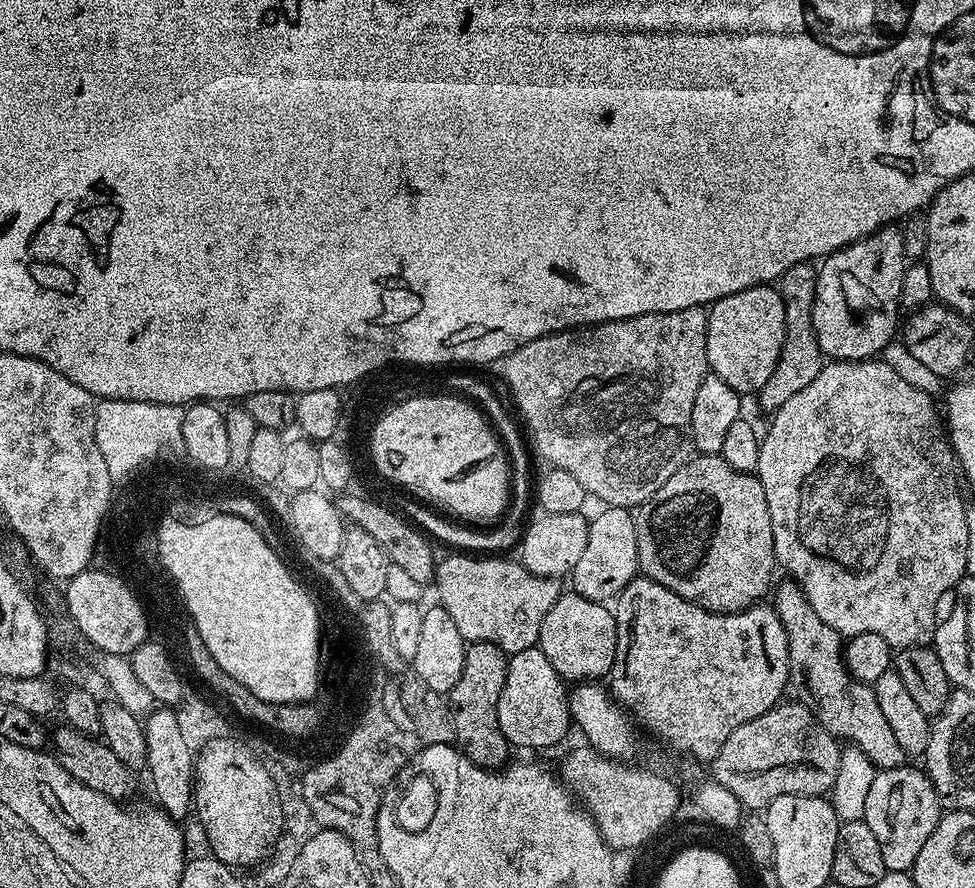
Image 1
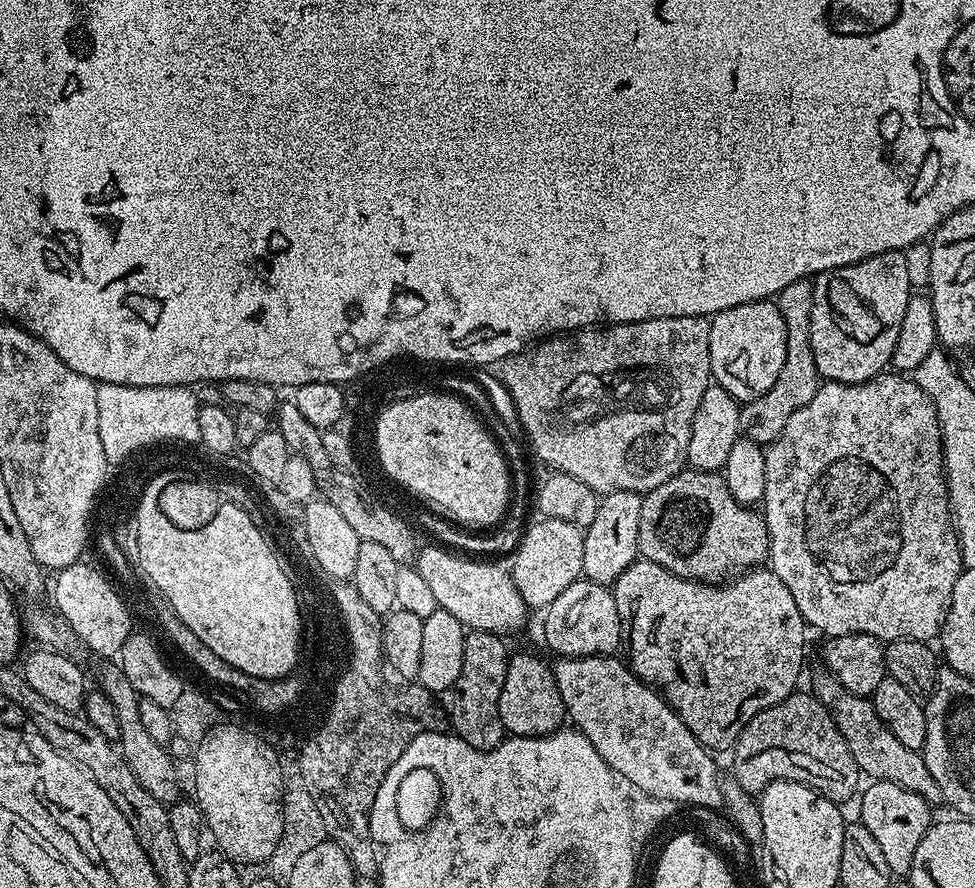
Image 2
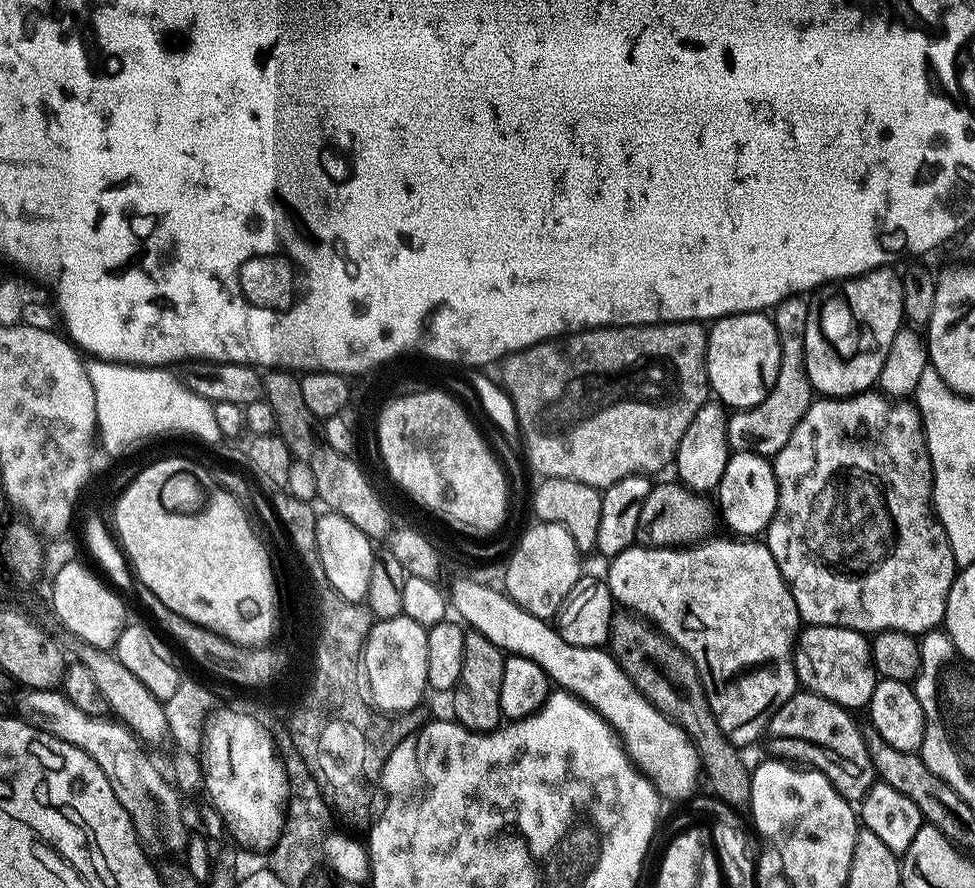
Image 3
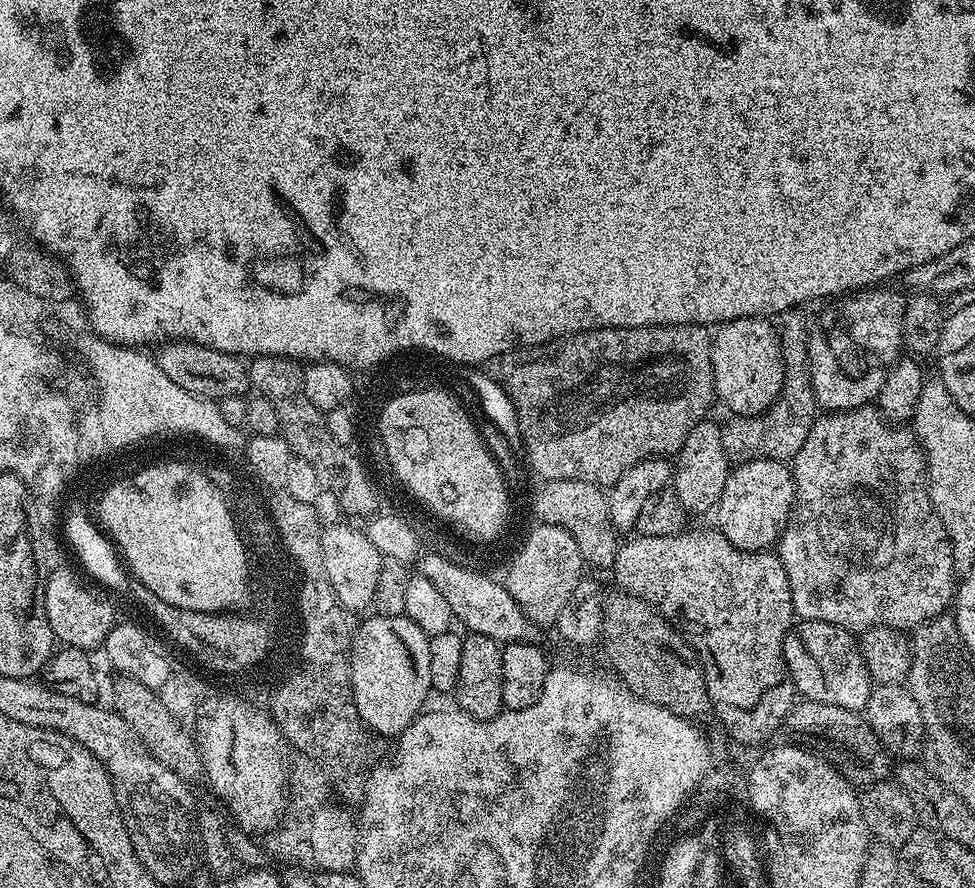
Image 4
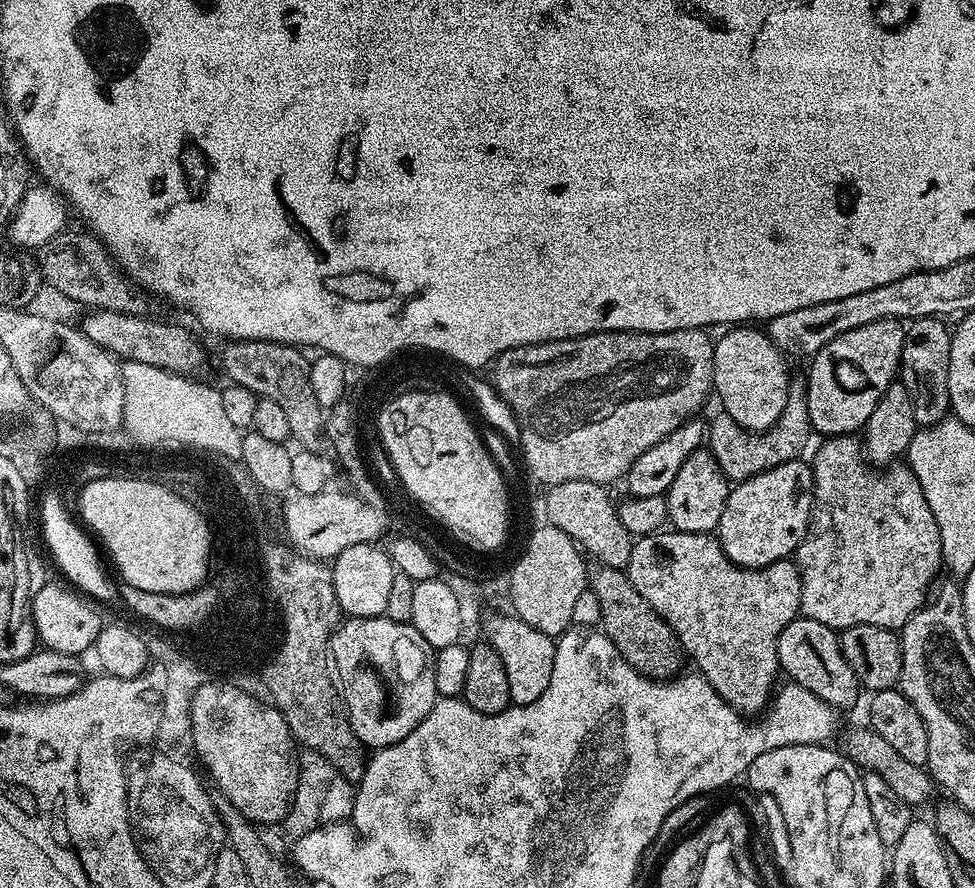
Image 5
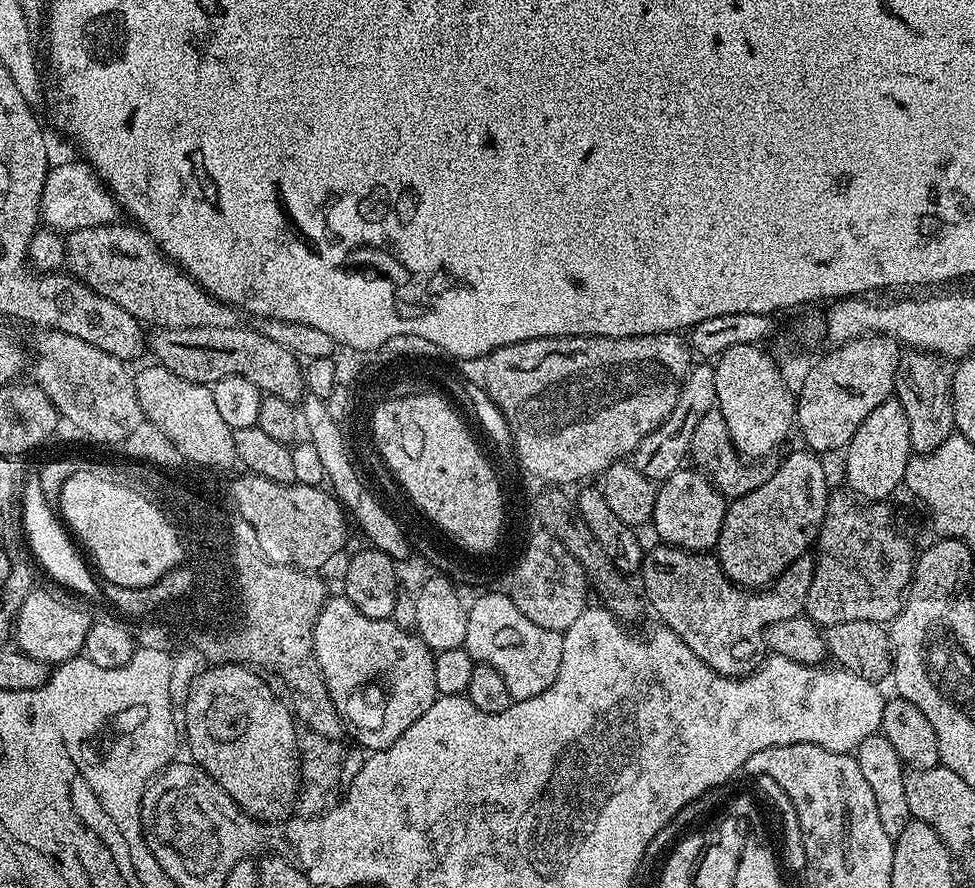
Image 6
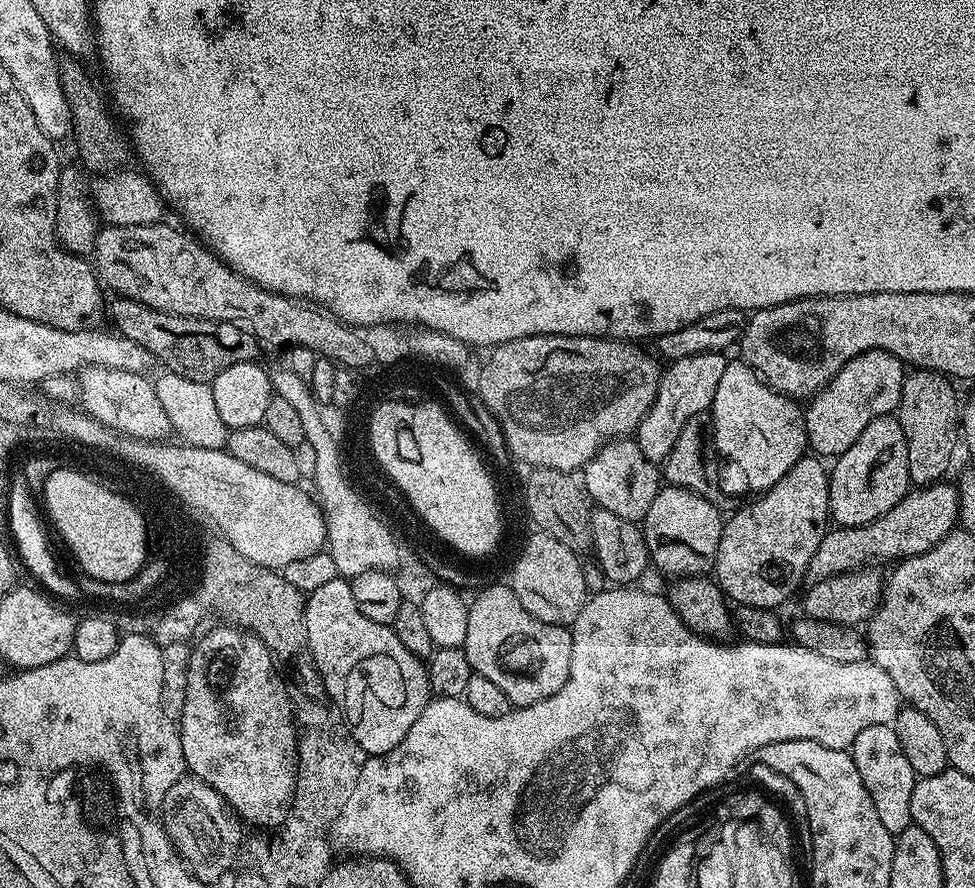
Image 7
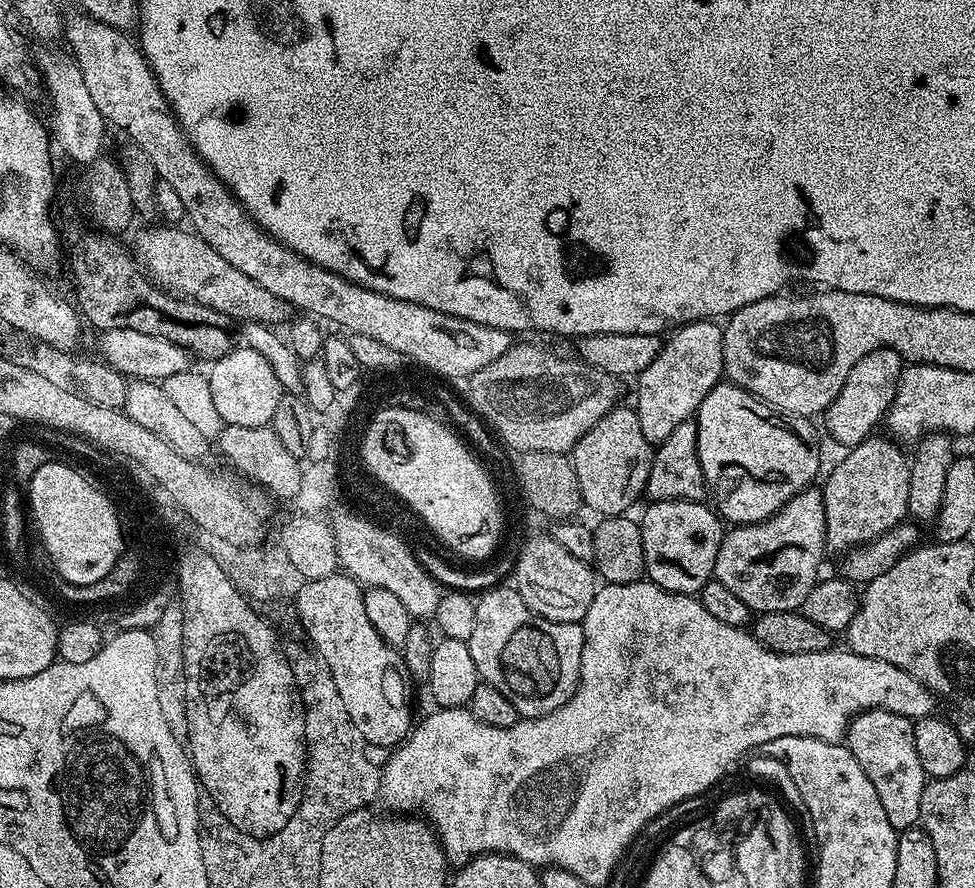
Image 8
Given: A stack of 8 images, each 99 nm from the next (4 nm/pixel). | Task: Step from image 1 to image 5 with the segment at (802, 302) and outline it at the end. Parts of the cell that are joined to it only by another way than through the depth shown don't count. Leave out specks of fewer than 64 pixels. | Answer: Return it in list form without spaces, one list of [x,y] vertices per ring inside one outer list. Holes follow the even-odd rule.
[[[789,387],[788,401],[774,426],[765,432],[752,432],[744,428],[734,418],[727,414],[719,414],[706,428],[706,447],[712,457],[718,462],[722,474],[729,481],[739,482],[754,474],[762,474],[774,466],[782,466],[782,462],[790,462],[801,455],[800,451],[808,444],[808,435],[813,435],[814,429],[810,422],[808,397],[803,387]]]

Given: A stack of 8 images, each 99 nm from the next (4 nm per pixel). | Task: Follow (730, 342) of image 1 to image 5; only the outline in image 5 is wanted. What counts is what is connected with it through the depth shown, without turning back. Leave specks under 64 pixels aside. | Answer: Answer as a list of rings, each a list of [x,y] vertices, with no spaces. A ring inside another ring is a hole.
[[[732,326],[727,329],[728,332],[721,340],[715,341],[712,350],[712,386],[715,395],[720,395],[720,400],[724,403],[723,411],[734,422],[738,422],[744,428],[752,432],[765,432],[782,414],[782,410],[788,401],[788,368],[784,353],[779,352],[774,346],[774,342],[768,336],[767,331],[760,332],[756,326]]]

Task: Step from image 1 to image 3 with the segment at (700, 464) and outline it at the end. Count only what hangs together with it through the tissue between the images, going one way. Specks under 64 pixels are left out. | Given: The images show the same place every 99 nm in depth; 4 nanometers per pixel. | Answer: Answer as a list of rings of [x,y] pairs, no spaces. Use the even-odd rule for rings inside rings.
[[[679,482],[657,483],[650,490],[640,515],[639,539],[653,548],[686,548],[711,537],[718,524],[718,512],[707,495],[685,488]]]

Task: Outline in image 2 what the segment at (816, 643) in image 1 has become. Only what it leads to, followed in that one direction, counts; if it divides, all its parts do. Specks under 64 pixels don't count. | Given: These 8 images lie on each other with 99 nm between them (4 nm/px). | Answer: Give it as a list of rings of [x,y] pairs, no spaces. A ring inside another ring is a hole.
[[[820,670],[820,673],[813,678],[810,688],[818,698],[818,702],[826,706],[830,718],[834,718],[834,726],[838,726],[842,738],[846,738],[846,746],[850,746],[854,762],[869,781],[894,782],[898,786],[914,790],[914,794],[929,802],[941,799],[938,782],[934,782],[930,770],[926,770],[923,755],[910,750],[910,746],[902,746],[902,742],[898,742],[898,738],[890,734],[886,722],[878,718],[878,710],[874,710],[869,697],[850,694],[850,690],[846,690],[846,686],[842,686],[842,682],[834,679],[826,670]]]

